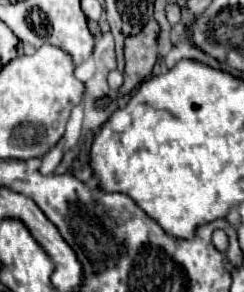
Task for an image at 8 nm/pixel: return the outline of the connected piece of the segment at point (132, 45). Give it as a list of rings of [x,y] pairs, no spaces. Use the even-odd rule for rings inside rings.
[[[147,23],[139,35],[131,35],[125,41],[125,83],[119,89],[119,95],[127,95],[151,75],[157,61],[157,37],[159,25]]]

